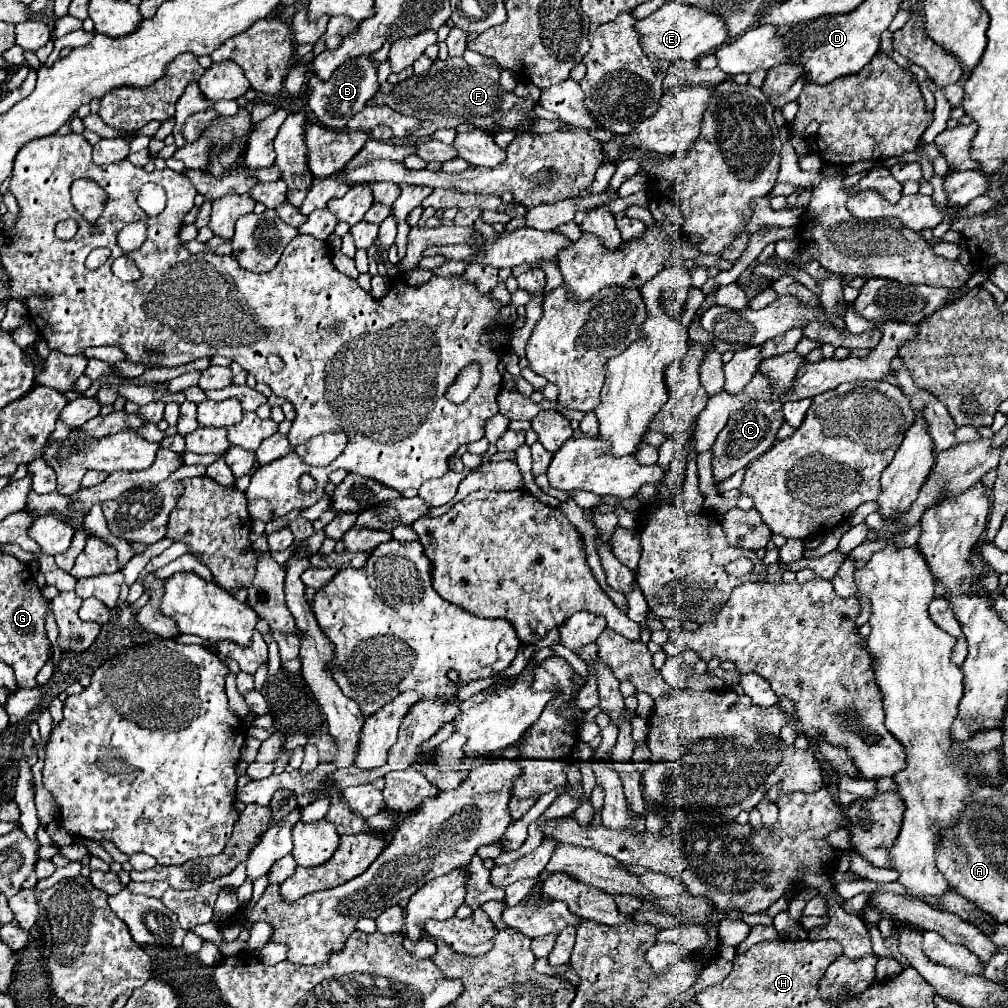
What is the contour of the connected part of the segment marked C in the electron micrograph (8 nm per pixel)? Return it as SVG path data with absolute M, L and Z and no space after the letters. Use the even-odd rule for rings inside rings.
M753 400L749 404L749 408L743 408L743 410L737 410L731 414L727 426L719 432L719 436L711 448L715 486L719 486L723 480L731 478L737 470L751 464L755 458L759 458L763 452L767 452L775 444L775 434L777 434L779 426L783 424L781 406L783 406L781 400L775 400L775 402Z

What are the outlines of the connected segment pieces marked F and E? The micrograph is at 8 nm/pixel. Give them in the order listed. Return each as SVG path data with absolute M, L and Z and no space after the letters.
M447 58L445 62L437 60L431 64L425 76L411 76L409 80L403 80L393 86L393 92L383 96L375 94L375 98L369 104L387 104L403 114L419 116L421 120L427 120L419 132L413 132L411 136L419 140L431 138L431 134L439 128L457 128L459 124L473 124L477 128L487 126L501 126L501 130L513 130L521 122L527 122L535 116L525 116L527 110L531 110L535 104L523 98L517 98L511 92L505 92L499 86L499 72L487 66L469 66L463 58Z
M667 2L647 18L637 22L637 30L641 32L641 44L651 58L659 60L697 60L715 52L727 40L727 24L715 12L707 12L703 8L695 8L681 2Z

